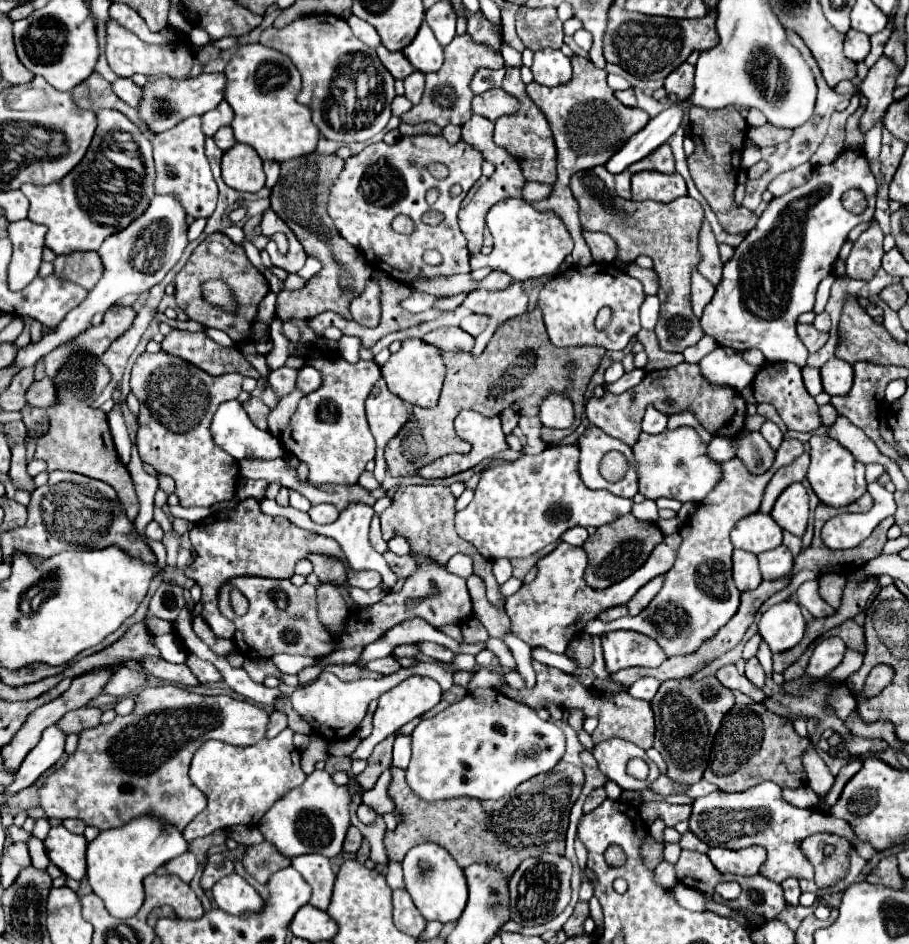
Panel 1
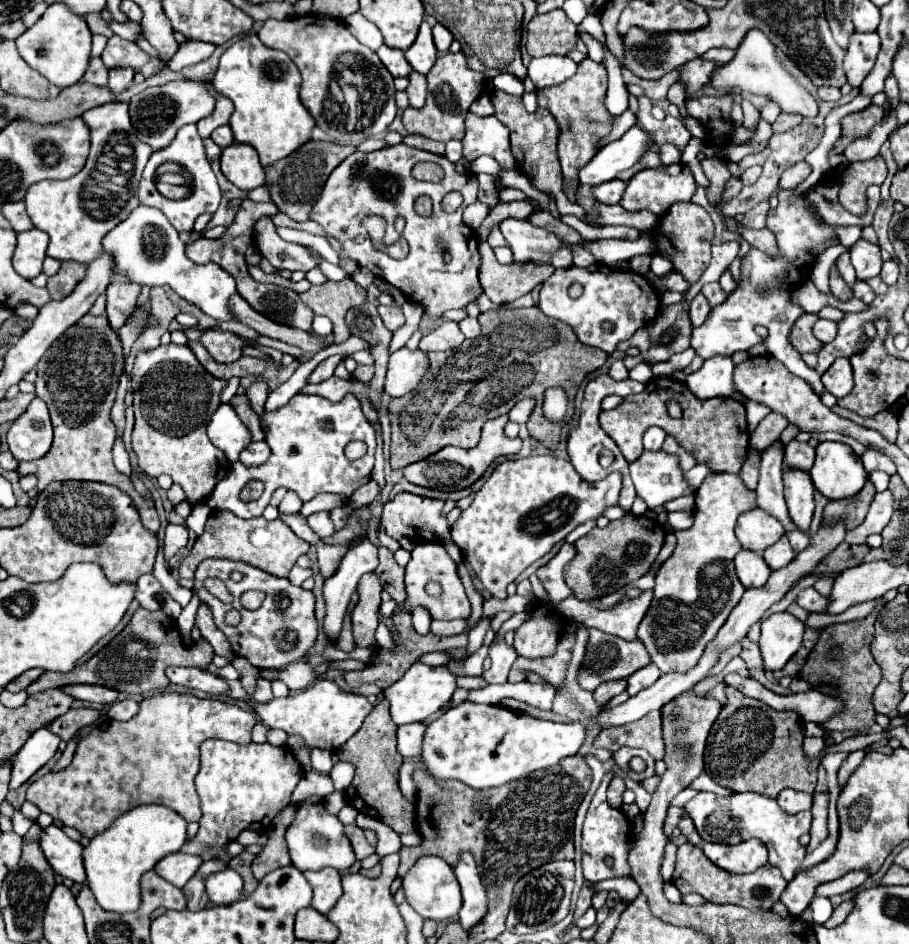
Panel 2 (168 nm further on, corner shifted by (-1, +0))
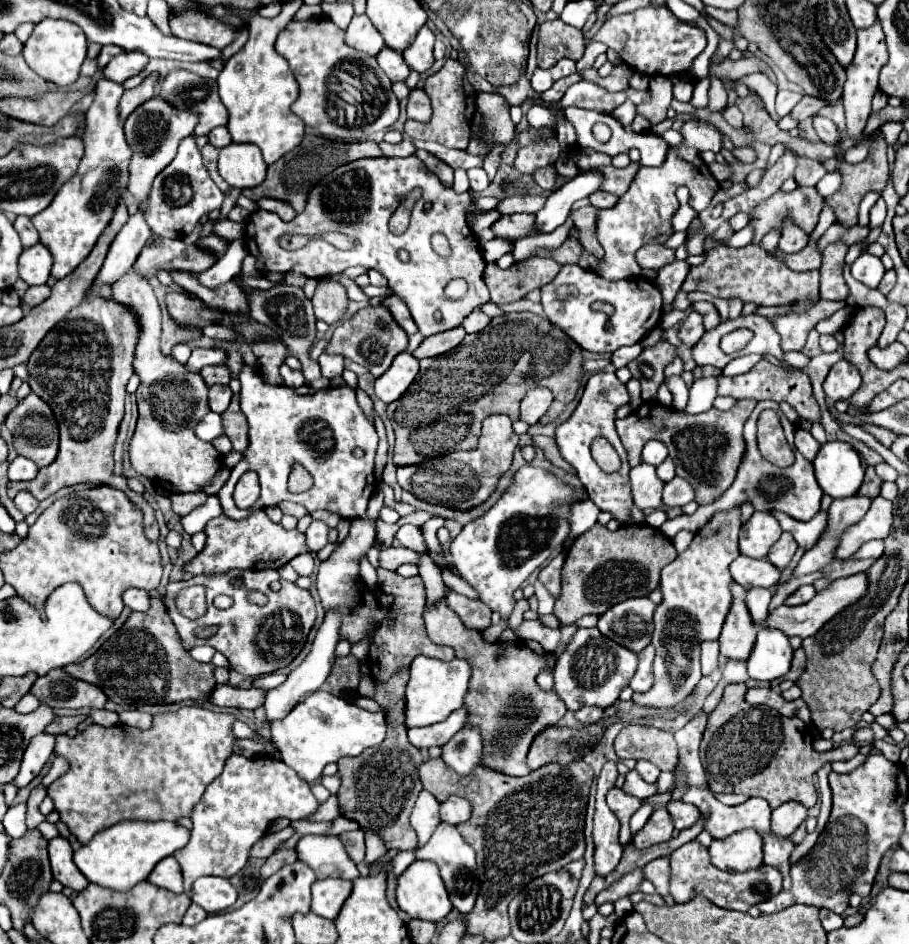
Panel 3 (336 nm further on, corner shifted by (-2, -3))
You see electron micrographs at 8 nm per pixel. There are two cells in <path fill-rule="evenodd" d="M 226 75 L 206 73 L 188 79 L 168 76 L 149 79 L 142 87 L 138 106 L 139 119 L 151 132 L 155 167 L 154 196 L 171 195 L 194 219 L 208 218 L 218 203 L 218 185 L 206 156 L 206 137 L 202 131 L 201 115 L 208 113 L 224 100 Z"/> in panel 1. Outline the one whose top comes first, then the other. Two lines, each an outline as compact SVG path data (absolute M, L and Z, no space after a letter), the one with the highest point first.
M206 73L188 79L172 79L168 76L149 79L142 87L141 102L138 106L139 119L152 135L158 135L172 129L181 121L201 116L217 107L226 94L226 75L224 73Z
M201 116L189 117L172 129L152 135L151 140L155 167L154 196L171 195L187 215L194 219L208 218L215 212L218 203L218 185L206 156Z

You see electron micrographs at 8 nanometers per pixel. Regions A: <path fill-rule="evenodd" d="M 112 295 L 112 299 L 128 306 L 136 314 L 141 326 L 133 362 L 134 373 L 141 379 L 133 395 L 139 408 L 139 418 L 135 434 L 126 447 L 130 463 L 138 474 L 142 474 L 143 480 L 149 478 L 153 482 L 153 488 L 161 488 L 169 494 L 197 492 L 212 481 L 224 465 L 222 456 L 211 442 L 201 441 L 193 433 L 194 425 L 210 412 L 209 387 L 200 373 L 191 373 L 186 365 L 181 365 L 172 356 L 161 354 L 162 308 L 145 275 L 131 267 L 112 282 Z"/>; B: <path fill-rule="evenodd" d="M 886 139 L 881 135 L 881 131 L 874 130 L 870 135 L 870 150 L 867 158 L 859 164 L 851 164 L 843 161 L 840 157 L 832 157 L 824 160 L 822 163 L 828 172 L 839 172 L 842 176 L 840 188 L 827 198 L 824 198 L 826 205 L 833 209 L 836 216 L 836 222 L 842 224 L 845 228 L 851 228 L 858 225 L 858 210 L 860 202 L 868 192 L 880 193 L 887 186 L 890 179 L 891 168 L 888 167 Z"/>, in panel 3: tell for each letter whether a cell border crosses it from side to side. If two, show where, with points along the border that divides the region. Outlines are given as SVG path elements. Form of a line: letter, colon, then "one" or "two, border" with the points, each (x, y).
A: one
B: one

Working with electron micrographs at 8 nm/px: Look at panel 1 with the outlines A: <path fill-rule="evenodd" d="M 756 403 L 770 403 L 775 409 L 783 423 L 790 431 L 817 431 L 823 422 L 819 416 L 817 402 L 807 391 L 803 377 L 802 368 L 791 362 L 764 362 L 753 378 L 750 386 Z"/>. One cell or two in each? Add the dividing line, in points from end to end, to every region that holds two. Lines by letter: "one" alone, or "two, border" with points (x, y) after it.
A: one

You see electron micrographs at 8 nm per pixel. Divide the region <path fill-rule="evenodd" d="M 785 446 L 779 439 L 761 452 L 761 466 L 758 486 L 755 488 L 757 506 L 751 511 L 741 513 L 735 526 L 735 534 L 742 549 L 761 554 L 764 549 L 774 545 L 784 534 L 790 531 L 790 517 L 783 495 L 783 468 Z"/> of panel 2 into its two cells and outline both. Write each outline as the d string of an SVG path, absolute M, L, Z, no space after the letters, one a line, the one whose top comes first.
M779 439L761 452L758 486L755 488L757 507L776 517L785 531L790 531L790 517L783 495L783 468L785 446Z
M755 507L741 513L735 526L735 534L742 549L761 554L786 534L782 523L776 517Z

